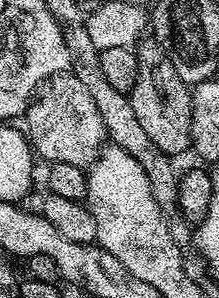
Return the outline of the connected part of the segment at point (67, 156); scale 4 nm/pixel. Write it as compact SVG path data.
M69 72L54 75L39 89L24 115L24 133L37 157L46 164L74 164L83 168L98 157L99 147L107 141L106 129L88 96L84 84Z

